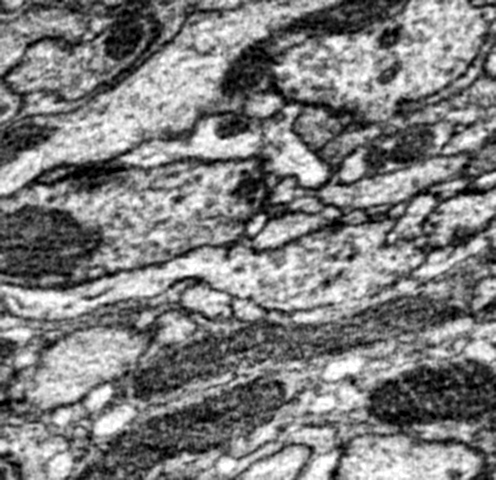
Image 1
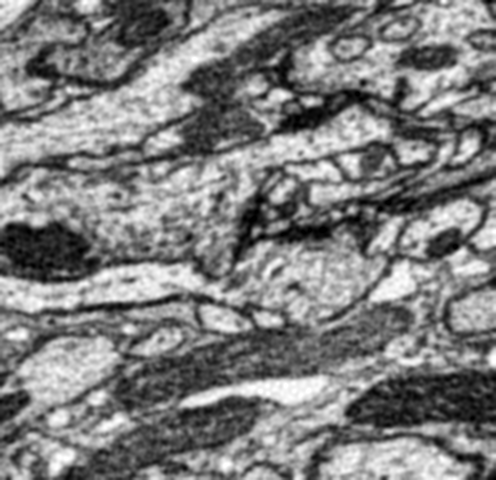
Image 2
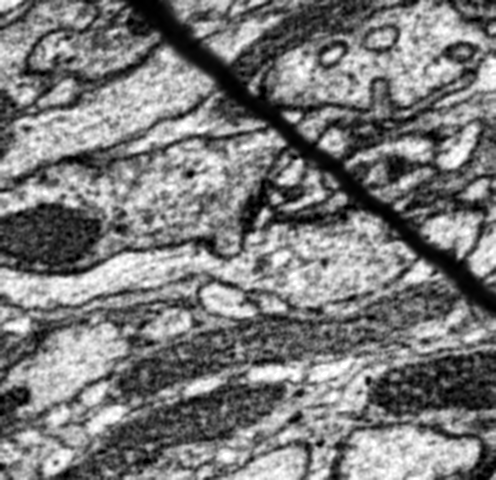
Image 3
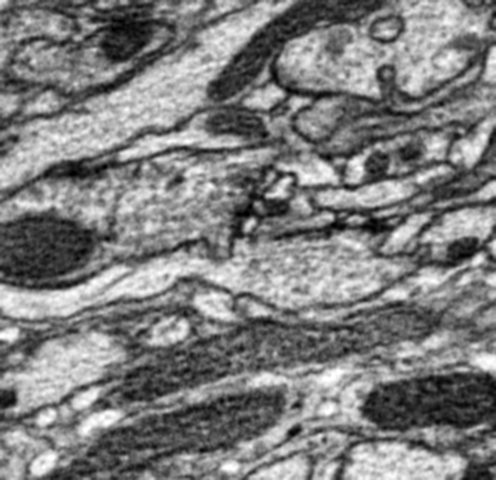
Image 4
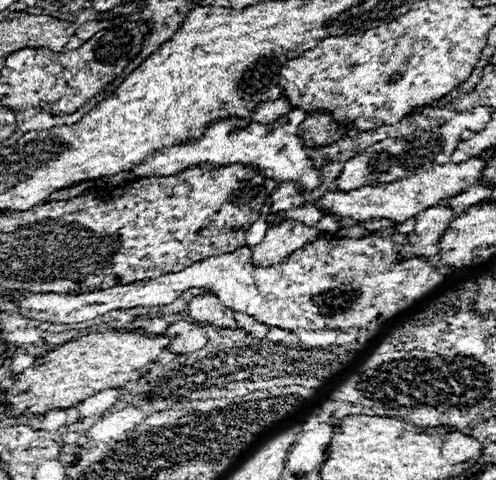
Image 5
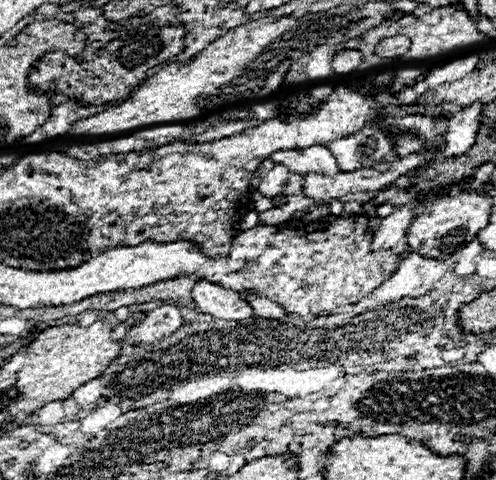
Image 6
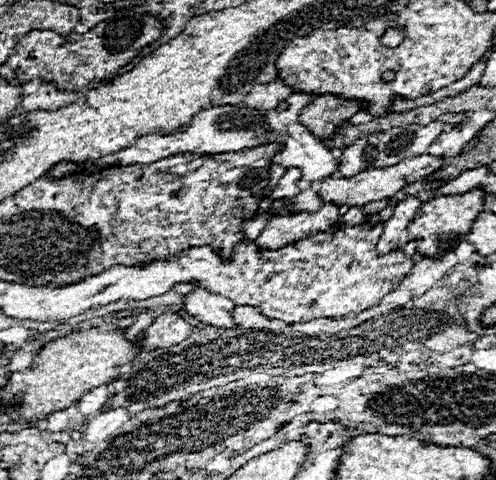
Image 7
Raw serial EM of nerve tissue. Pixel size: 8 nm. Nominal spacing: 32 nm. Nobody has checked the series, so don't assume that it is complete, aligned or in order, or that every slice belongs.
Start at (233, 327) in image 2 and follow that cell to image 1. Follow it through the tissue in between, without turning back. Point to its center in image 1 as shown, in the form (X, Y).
(201, 298)

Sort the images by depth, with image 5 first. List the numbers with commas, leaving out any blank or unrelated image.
5, 1, 7, 4, 3, 6, 2

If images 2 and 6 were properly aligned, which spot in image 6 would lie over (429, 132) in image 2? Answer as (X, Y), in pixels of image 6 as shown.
(420, 119)

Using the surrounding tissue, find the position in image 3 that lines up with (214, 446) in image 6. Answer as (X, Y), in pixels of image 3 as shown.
(221, 442)

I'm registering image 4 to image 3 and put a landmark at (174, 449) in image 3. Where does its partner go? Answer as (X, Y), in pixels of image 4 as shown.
(173, 458)

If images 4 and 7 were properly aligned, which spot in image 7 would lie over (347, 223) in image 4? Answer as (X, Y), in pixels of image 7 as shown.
(346, 220)

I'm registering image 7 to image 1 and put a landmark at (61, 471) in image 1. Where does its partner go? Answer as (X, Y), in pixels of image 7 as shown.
(57, 476)

